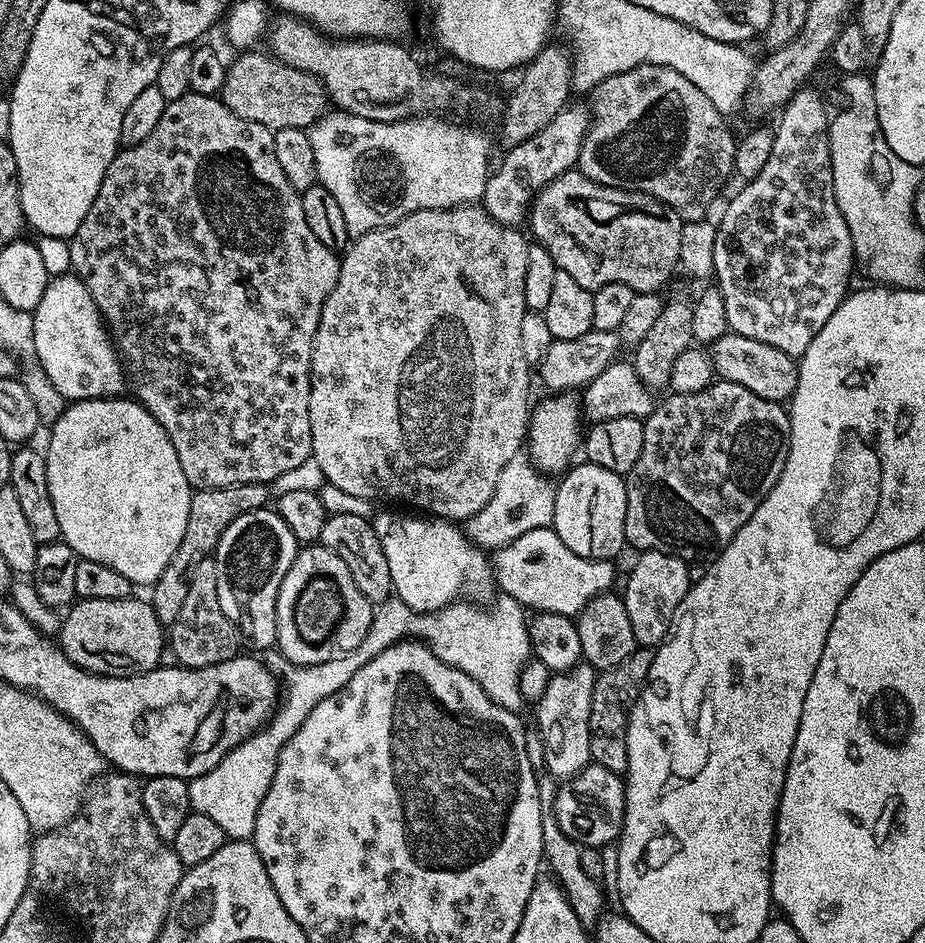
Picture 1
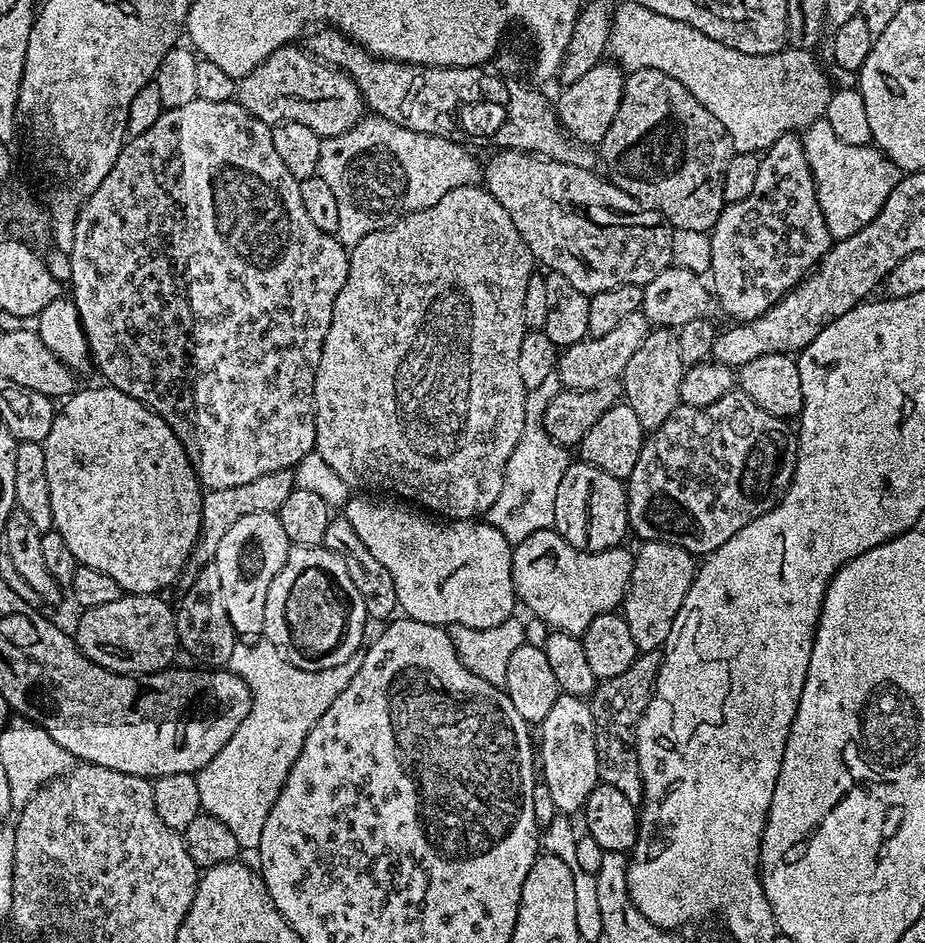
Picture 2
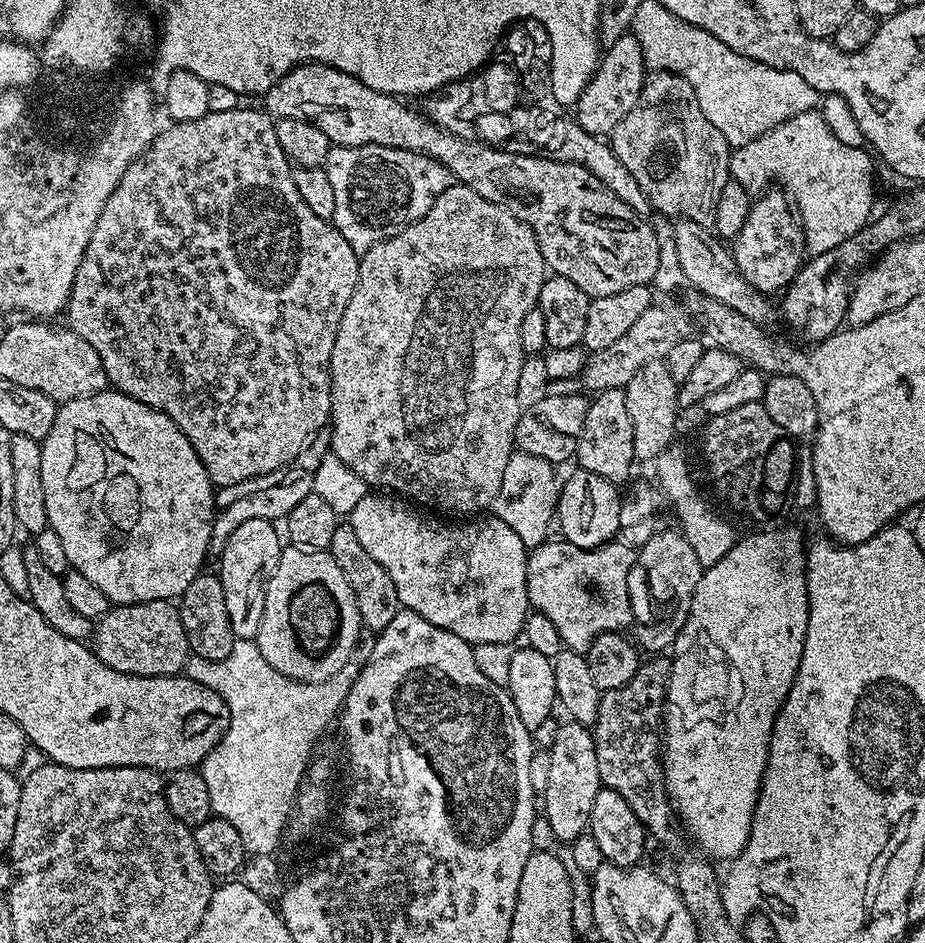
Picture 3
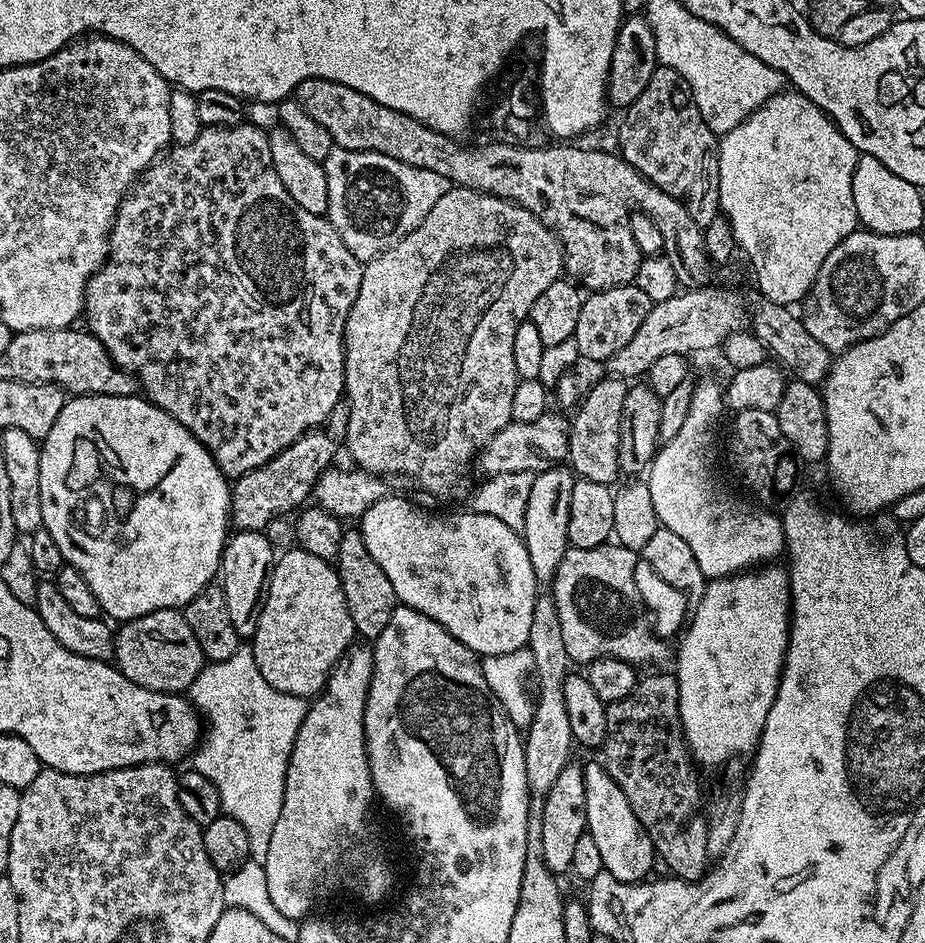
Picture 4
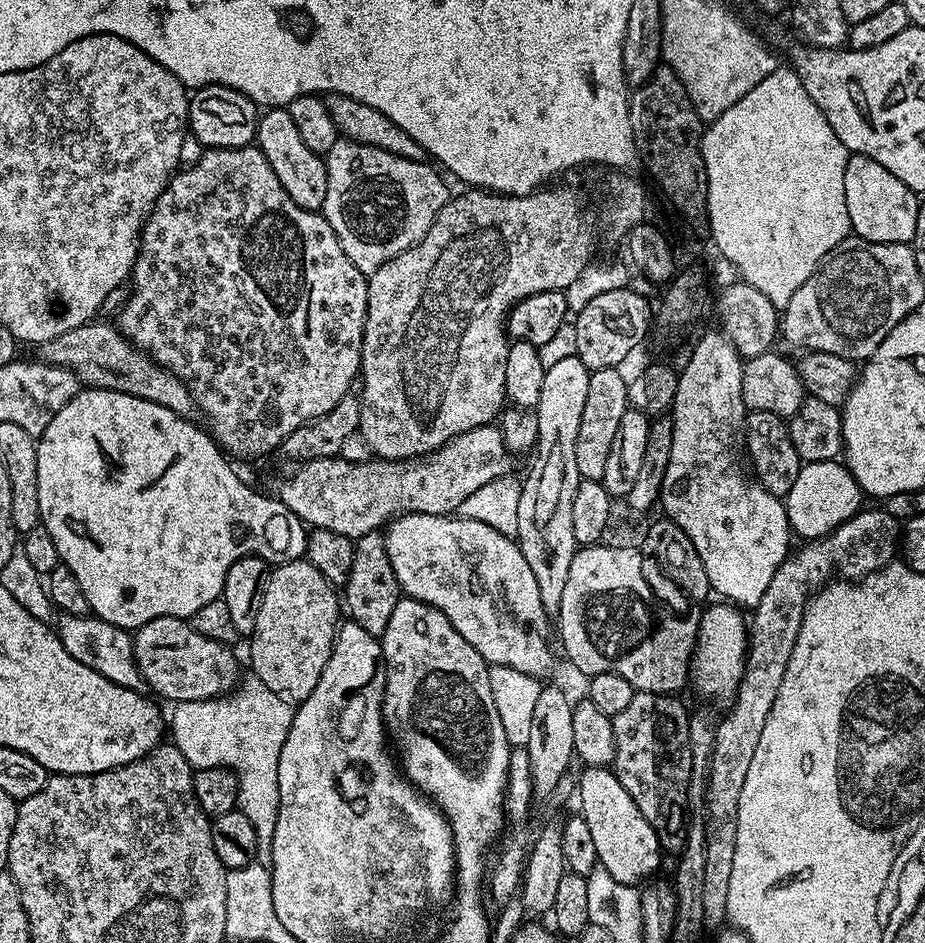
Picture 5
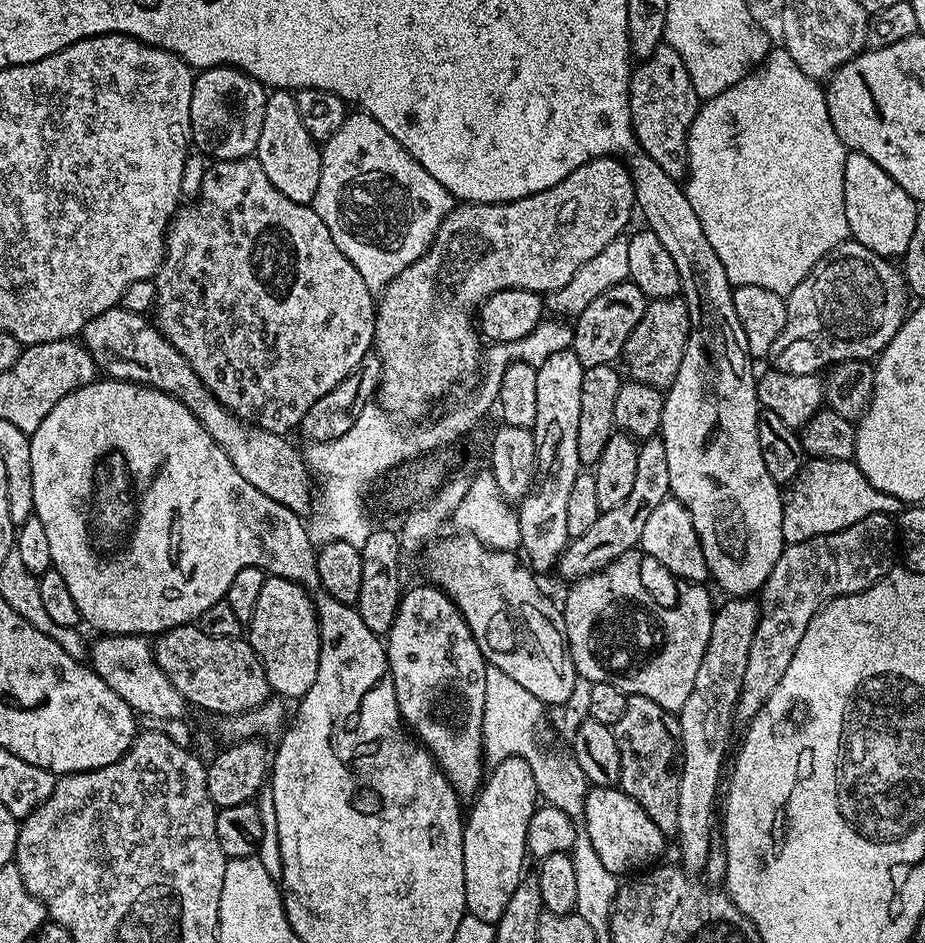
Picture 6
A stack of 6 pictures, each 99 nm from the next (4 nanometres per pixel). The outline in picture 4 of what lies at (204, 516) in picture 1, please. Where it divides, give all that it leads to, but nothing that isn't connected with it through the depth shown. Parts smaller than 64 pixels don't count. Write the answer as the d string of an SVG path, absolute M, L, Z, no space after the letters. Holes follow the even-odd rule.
M342 398L319 428L299 436L290 446L286 446L286 450L270 458L270 462L258 470L235 477L231 485L231 527L241 532L258 532L267 529L270 521L287 517L287 512L295 513L305 503L303 500L313 495L320 475L333 467L335 451L342 444L349 422L350 406L347 399Z

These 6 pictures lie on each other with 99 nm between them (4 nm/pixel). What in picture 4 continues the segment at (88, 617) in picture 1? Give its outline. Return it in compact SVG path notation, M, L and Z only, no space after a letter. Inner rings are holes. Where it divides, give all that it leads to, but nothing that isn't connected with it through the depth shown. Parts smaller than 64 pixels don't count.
M166 606L133 620L123 621L114 632L114 663L130 682L146 690L187 693L205 666L204 651L194 638L194 630L186 626L183 611Z

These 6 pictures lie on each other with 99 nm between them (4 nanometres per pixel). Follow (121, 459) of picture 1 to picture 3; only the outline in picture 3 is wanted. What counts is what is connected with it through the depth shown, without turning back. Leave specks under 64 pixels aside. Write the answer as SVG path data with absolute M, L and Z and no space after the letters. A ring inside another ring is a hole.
M101 394L91 396L90 398L78 398L77 400L66 402L57 407L54 426L50 426L50 434L46 434L46 438L41 443L40 449L42 450L42 486L46 494L46 514L48 515L48 522L54 530L54 534L58 534L58 538L62 538L62 547L66 549L70 567L74 570L78 570L78 574L83 574L90 582L94 582L94 586L98 586L98 590L102 590L102 594L106 594L108 601L111 601L111 603L116 606L122 605L122 598L116 596L118 592L124 592L124 604L128 604L128 588L132 588L132 604L138 604L138 586L140 586L140 592L144 594L144 602L154 602L155 600L163 599L175 601L179 598L186 590L186 586L190 586L190 582L194 582L196 575L205 567L204 560L207 561L209 559L207 549L210 546L212 515L216 513L216 497L214 495L212 479L210 479L209 476L205 476L202 462L198 460L194 454L194 446L188 444L188 440L184 436L181 436L172 421L167 419L162 413L151 411L145 404L135 403L130 397L123 394ZM154 526L196 526L196 528L154 528Z

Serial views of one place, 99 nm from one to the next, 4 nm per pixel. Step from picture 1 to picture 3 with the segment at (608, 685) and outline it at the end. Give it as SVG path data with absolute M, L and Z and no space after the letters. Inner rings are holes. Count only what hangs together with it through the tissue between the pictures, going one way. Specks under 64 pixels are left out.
M664 654L645 659L634 678L618 690L603 693L598 706L598 718L594 725L598 774L603 787L614 790L626 798L626 806L644 823L645 833L668 848L680 844L682 828L672 811L668 791L664 789L664 765L662 763L662 725L664 703L668 700L668 674L672 661Z

